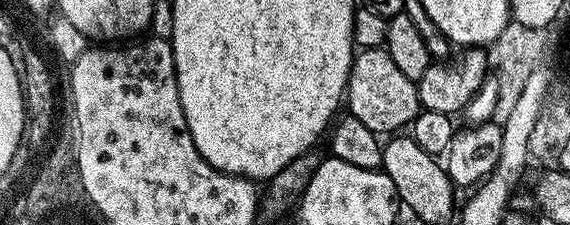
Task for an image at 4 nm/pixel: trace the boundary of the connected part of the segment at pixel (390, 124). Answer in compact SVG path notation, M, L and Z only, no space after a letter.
M385 48L363 49L354 56L347 86L348 116L359 119L359 123L371 127L375 134L393 135L404 130L401 129L404 126L410 126L421 110L416 82L408 79L403 71L399 71L399 67L395 67Z

